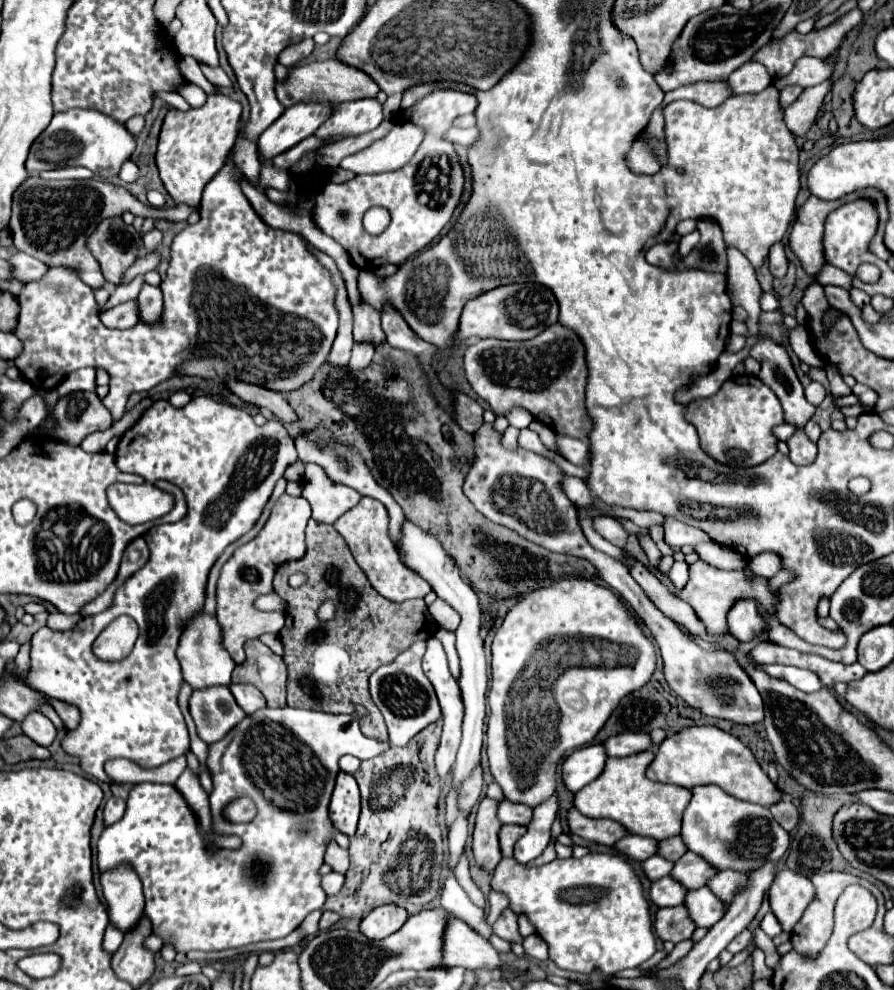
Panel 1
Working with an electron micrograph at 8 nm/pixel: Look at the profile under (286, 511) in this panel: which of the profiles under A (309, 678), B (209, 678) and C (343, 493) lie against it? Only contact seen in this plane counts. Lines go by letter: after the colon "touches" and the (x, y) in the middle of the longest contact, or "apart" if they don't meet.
A: touches (293, 560)
B: touches (220, 642)
C: touches (309, 505)

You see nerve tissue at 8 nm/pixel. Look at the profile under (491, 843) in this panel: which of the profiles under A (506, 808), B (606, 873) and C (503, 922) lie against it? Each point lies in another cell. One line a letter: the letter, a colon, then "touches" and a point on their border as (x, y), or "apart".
A: touches (496, 815)
B: touches (497, 864)
C: apart

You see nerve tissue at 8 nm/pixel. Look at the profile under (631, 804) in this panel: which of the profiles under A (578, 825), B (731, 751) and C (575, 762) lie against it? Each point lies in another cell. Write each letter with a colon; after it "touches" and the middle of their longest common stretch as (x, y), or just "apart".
A: touches (601, 818)
B: touches (660, 781)
C: touches (595, 778)

